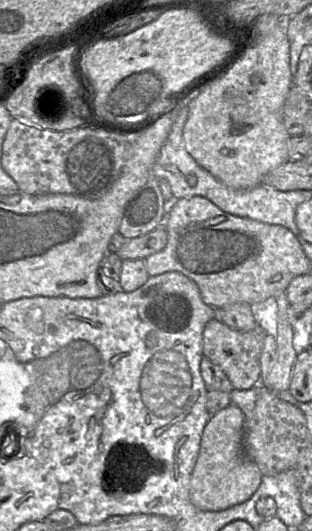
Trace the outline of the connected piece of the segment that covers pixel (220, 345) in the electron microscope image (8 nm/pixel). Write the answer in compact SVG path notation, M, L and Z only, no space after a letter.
M218 317L210 320L203 331L203 355L221 368L233 389L248 390L261 382L259 358L265 336L260 327L248 332L240 332L225 325Z

